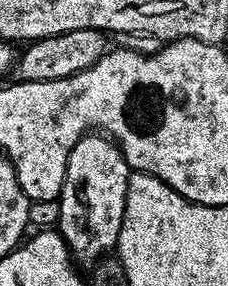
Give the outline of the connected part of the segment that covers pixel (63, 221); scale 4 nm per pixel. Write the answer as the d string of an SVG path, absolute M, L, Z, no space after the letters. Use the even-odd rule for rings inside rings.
M104 133L81 136L67 157L61 198L56 204L56 226L65 238L69 253L78 264L92 265L106 258L116 248L127 205L127 185L131 168L125 154Z

